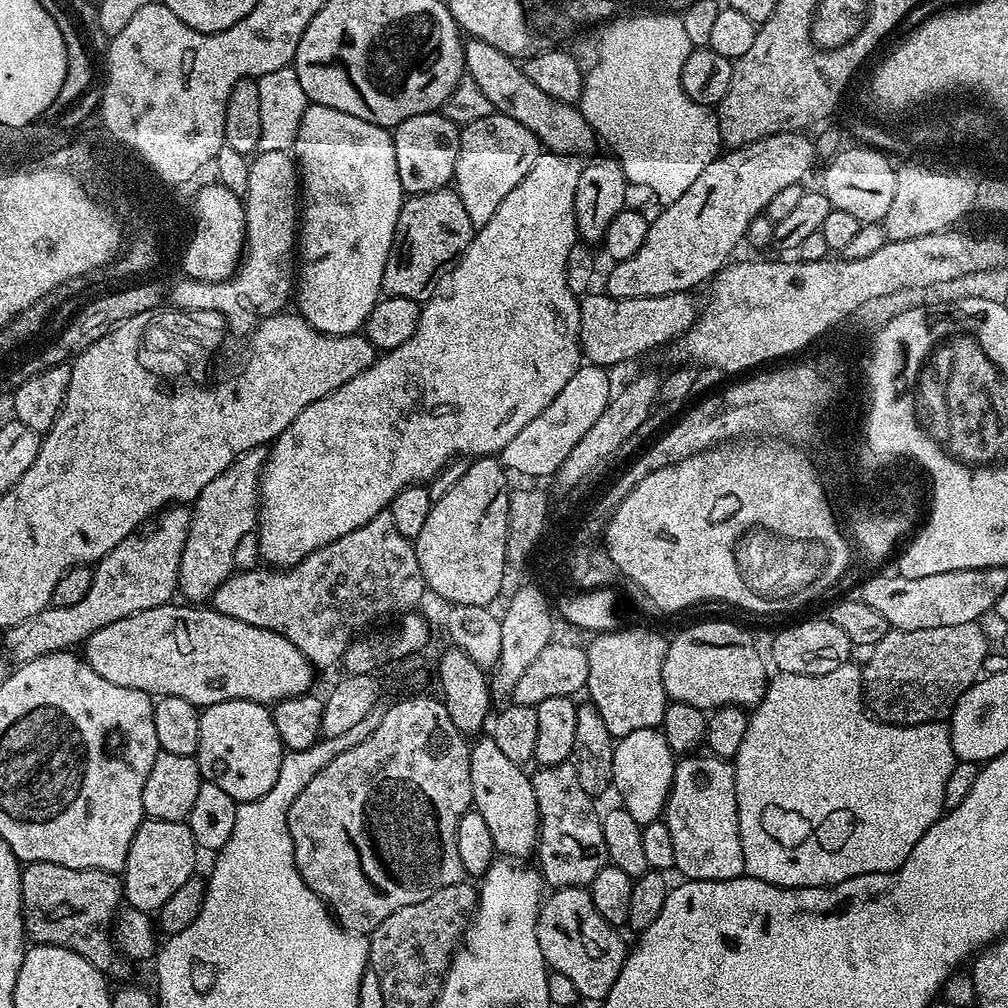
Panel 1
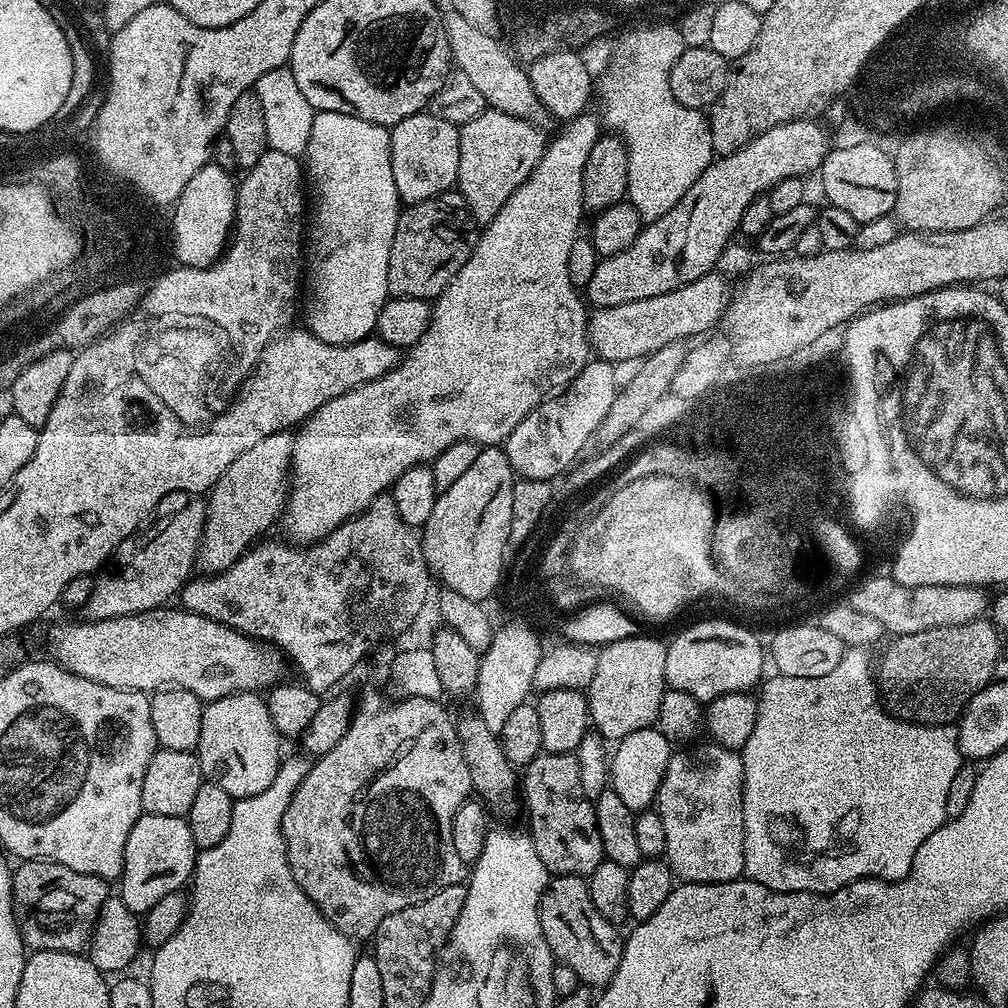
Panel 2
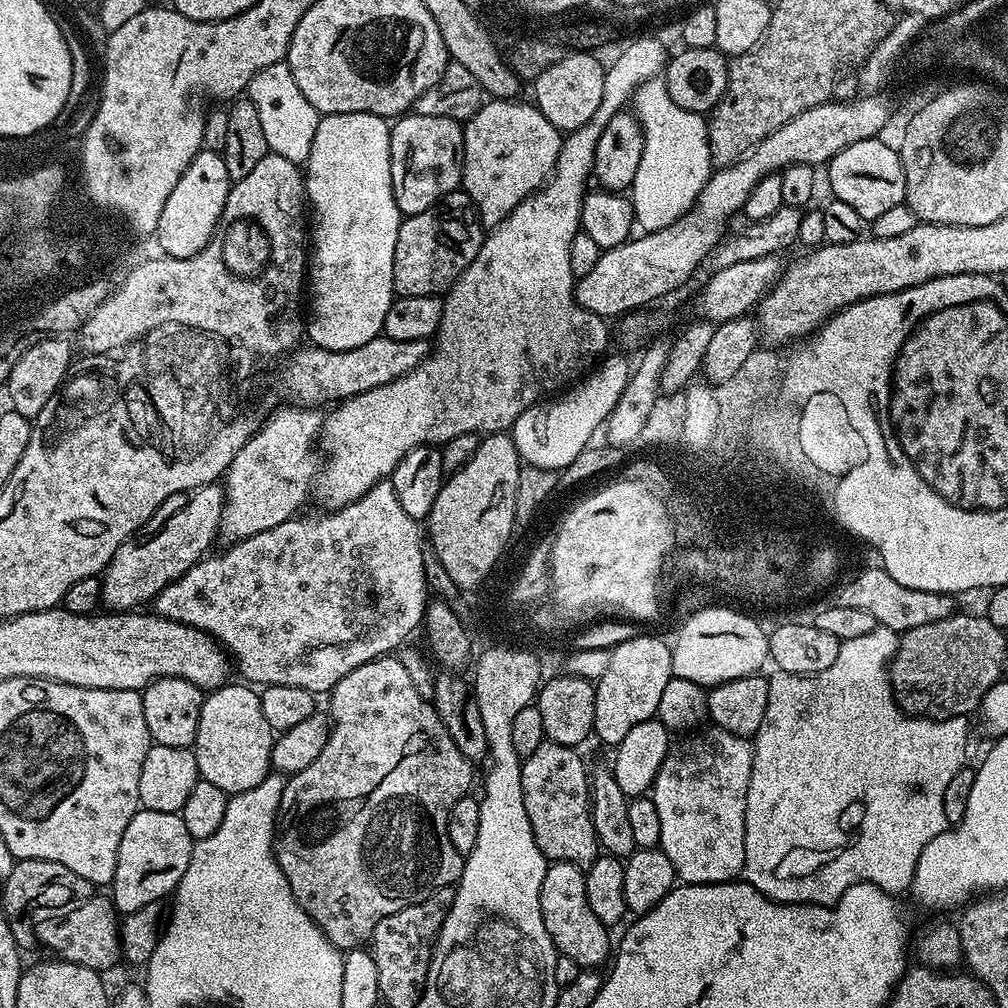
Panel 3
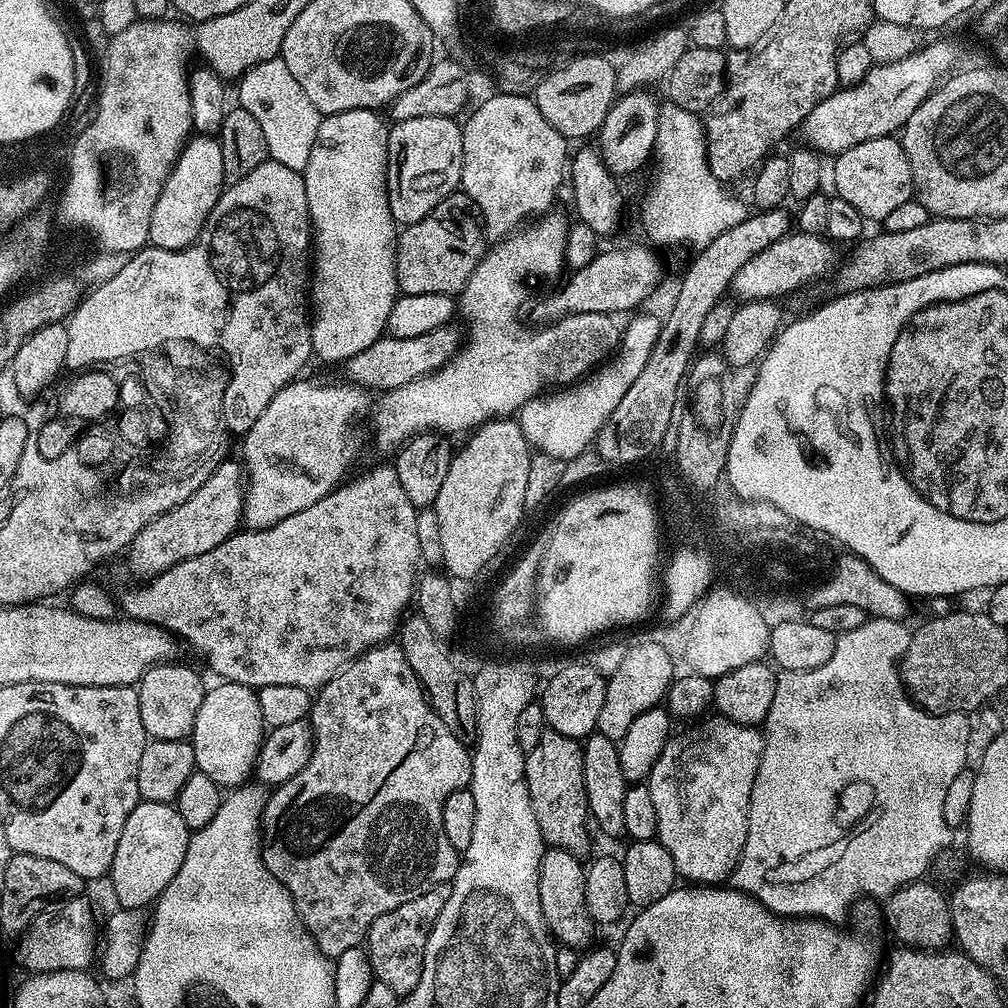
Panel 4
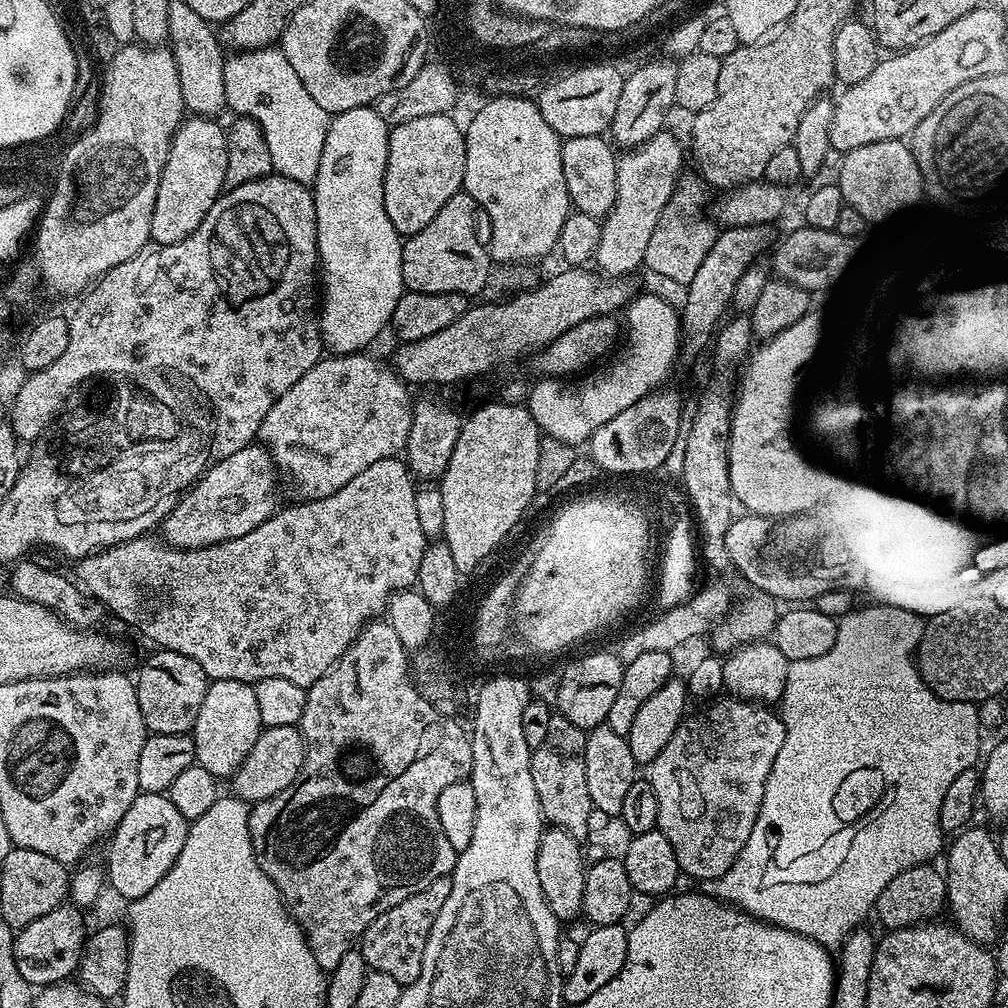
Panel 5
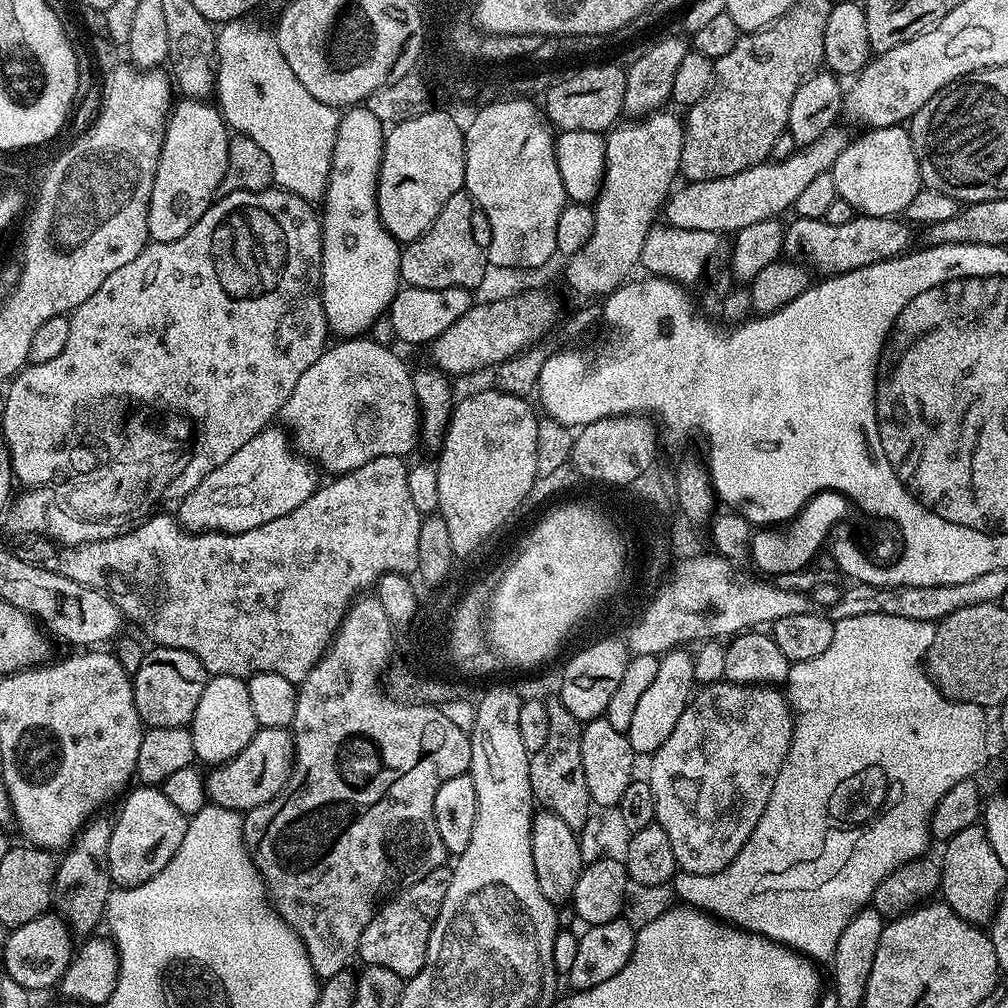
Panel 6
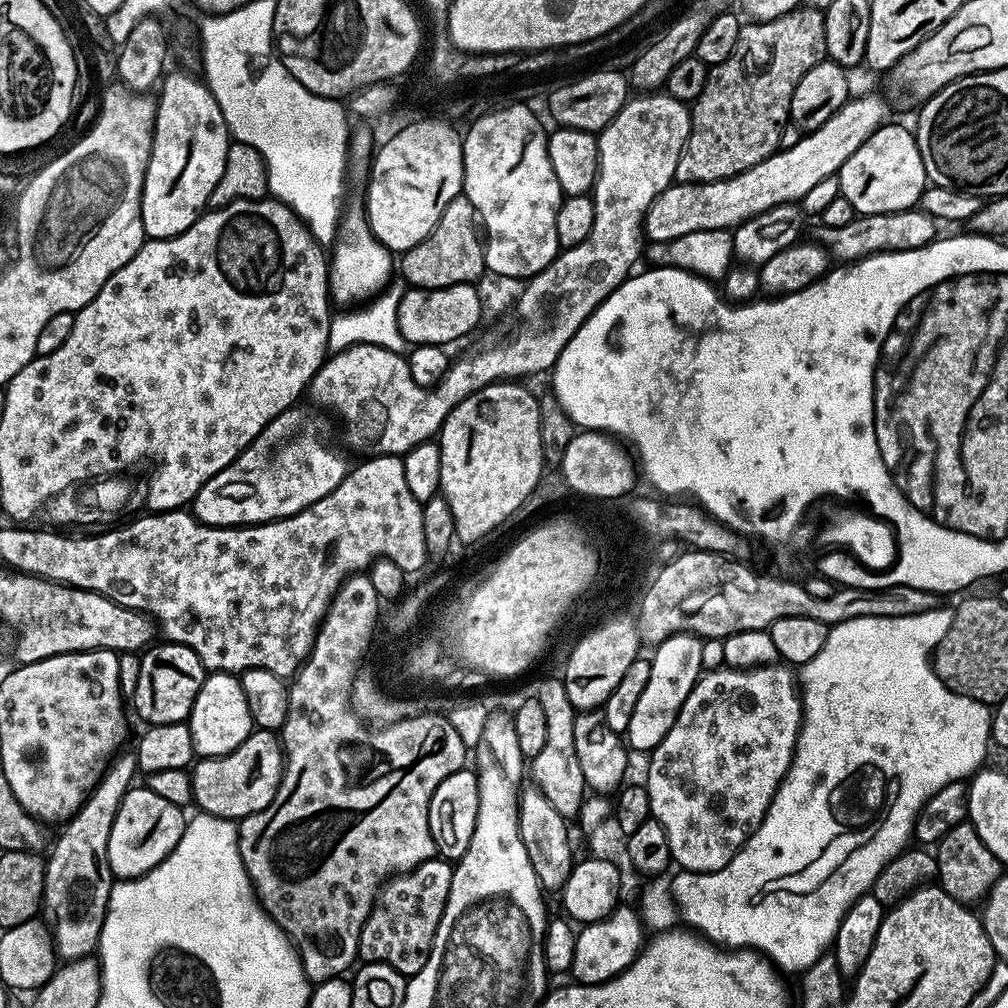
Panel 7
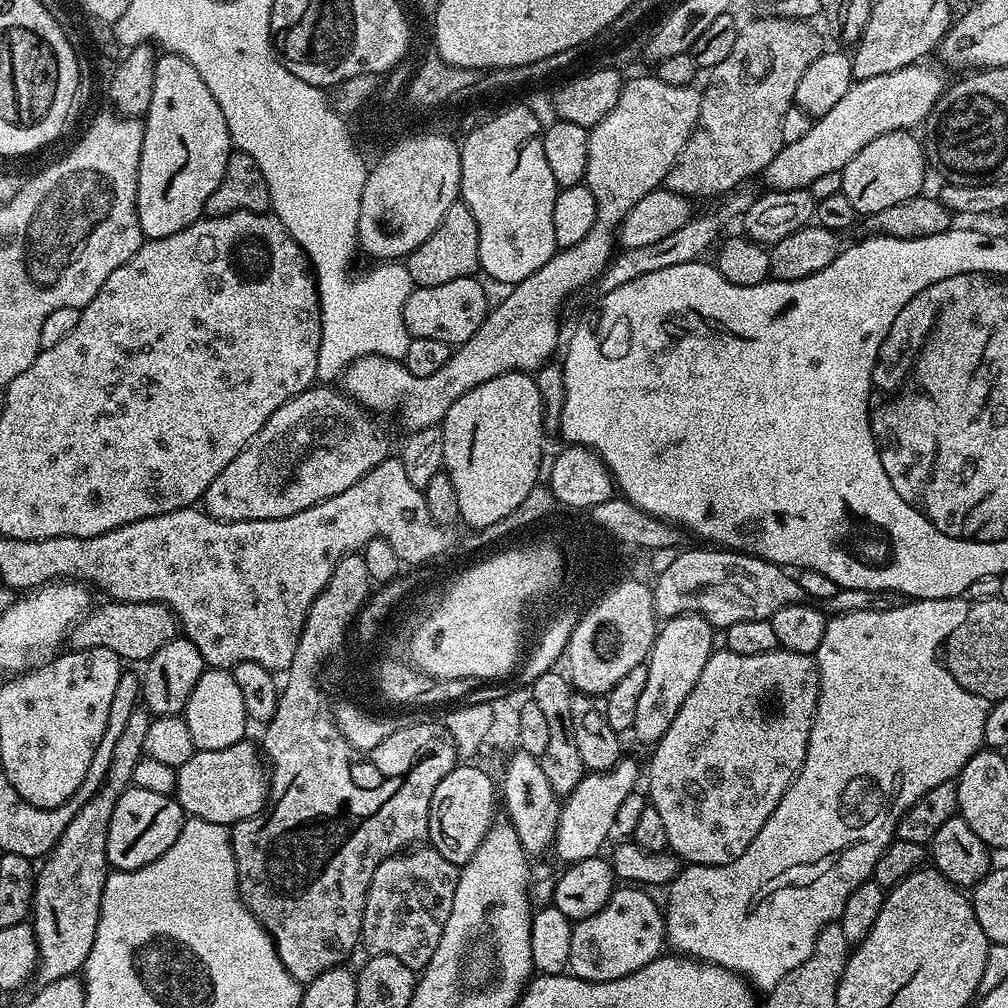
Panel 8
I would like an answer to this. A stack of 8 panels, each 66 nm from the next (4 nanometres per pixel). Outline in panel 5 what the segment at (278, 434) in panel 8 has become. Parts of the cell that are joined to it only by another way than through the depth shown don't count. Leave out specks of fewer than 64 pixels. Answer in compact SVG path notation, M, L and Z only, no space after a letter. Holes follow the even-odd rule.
M253 442L248 447L238 450L238 454L230 454L224 464L217 463L187 492L180 496L176 505L172 506L170 514L162 522L164 528L163 543L172 548L205 548L214 546L218 542L226 542L230 538L242 538L242 534L250 534L262 522L266 522L277 511L276 504L276 480L278 473L276 465L272 462L272 456L268 449L259 443Z

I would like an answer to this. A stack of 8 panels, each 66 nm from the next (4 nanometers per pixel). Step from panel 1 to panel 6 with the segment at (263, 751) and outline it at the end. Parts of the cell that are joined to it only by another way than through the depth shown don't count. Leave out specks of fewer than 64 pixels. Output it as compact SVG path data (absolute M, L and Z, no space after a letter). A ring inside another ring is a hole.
M212 676L206 690L202 690L202 699L198 702L198 710L194 710L190 727L196 760L205 760L208 766L225 764L227 760L246 750L258 727L254 709L250 707L247 683L239 676Z

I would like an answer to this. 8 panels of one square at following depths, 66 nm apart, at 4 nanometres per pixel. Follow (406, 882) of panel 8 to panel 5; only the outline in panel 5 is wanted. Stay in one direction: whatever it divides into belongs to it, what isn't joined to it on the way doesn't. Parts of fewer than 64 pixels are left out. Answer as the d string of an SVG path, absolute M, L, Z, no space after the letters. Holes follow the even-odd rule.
M451 876L437 878L430 882L430 886L426 886L426 890L410 894L410 898L398 902L398 906L390 906L386 914L378 914L378 918L370 922L370 926L360 938L358 950L371 971L390 974L390 978L394 978L394 982L402 986L415 982L418 974L422 974L422 958L426 954L430 930L434 930L434 922L442 911L446 898L450 898L451 885Z

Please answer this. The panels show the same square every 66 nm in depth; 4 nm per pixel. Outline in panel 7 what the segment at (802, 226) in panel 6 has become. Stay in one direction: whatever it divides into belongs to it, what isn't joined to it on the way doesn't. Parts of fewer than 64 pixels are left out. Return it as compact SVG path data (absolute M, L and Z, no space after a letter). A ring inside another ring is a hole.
M917 206L886 214L870 214L869 216L857 214L847 226L817 227L815 239L825 248L833 261L851 262L873 256L879 252L921 248L931 240L937 239L936 228L938 228L937 220Z

